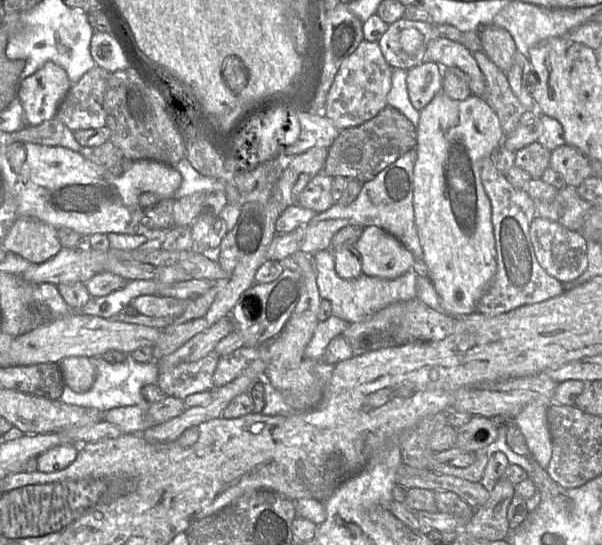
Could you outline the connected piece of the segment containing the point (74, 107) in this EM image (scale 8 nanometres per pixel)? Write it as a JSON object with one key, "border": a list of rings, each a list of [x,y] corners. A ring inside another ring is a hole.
{"border":[[[96,65],[70,88],[56,118],[73,132],[106,126],[104,96],[111,73]]]}

